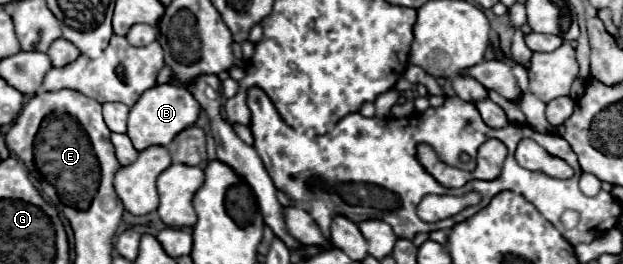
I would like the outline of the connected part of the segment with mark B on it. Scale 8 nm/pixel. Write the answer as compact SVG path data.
M155 85L147 89L139 101L129 111L129 123L127 123L127 135L131 137L137 151L143 151L153 145L169 145L173 137L195 125L197 117L201 113L199 103L191 97L191 93L185 87L179 85Z

